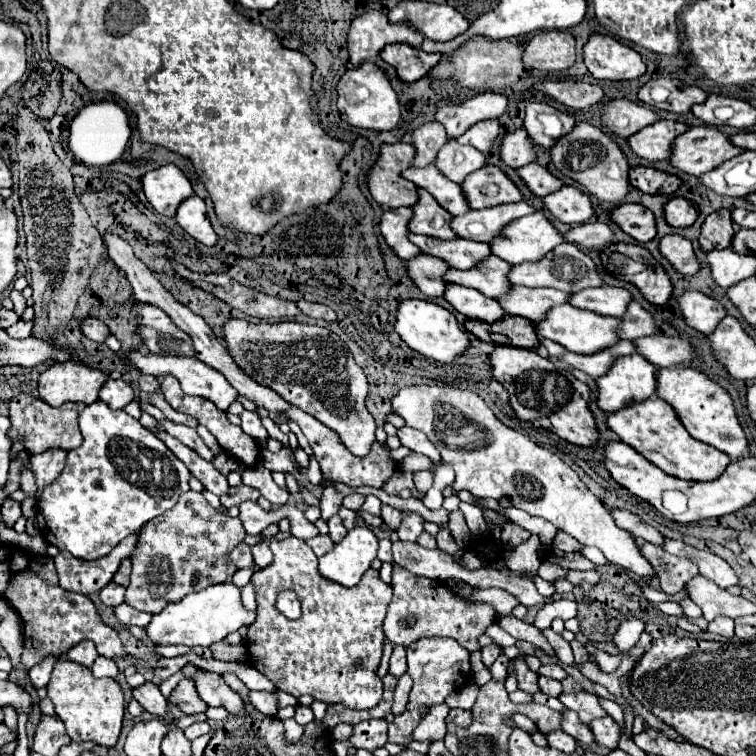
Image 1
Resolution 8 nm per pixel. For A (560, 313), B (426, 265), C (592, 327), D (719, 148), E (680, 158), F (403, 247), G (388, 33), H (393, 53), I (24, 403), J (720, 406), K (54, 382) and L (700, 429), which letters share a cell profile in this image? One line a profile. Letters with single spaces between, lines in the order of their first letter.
A C
B
D E
F
G
H
I
J L
K

